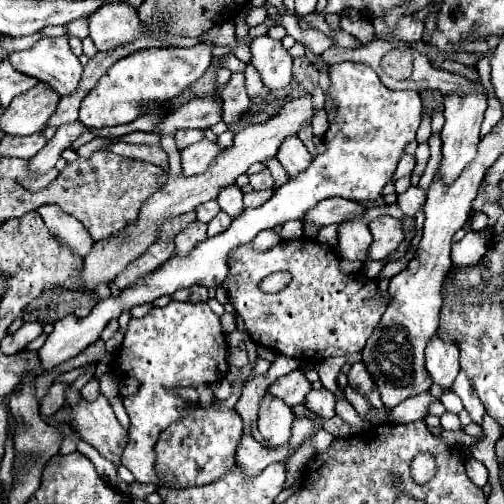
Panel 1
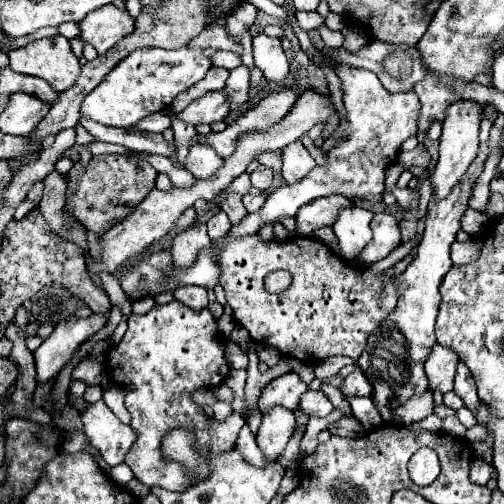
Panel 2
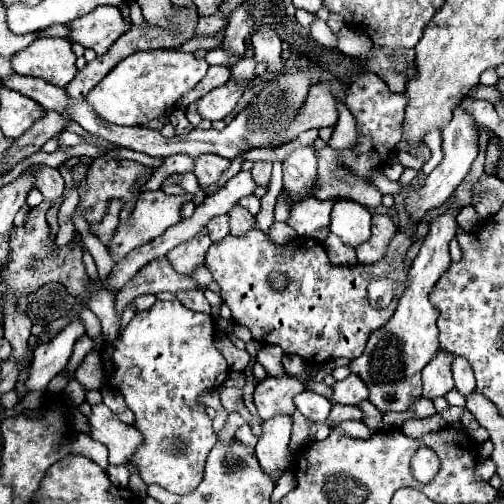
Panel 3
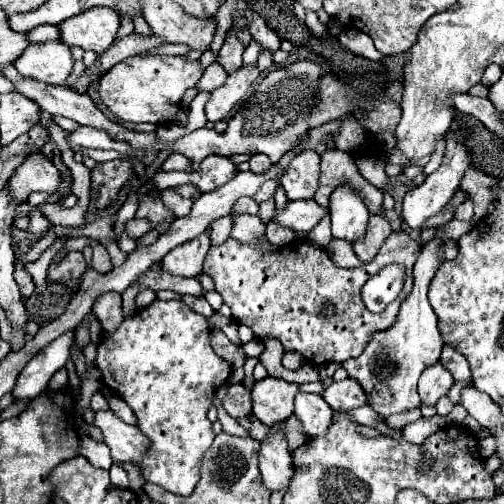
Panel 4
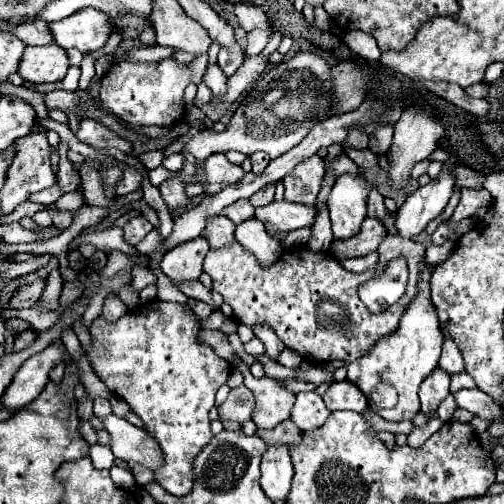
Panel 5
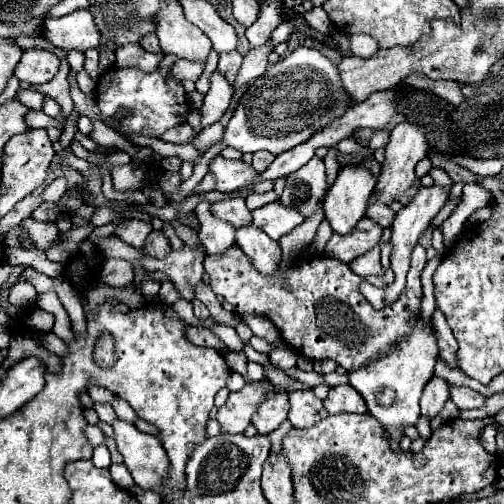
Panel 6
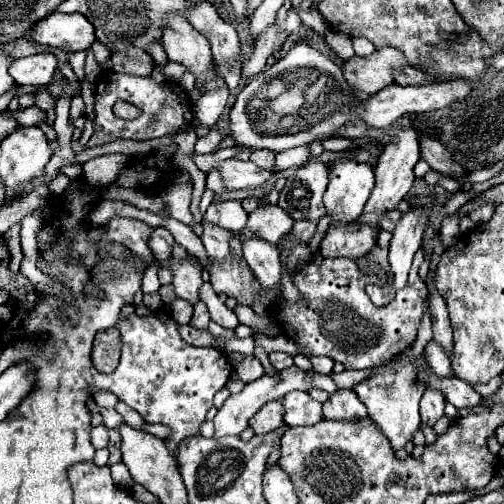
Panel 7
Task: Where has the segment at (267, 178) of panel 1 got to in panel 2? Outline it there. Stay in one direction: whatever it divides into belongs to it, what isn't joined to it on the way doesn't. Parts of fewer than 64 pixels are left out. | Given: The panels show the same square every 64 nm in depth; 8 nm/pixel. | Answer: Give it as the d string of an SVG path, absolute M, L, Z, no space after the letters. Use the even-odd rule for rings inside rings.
M258 166L258 168L250 174L250 178L252 178L252 186L264 192L264 190L268 190L270 184L272 184L272 170L270 170L268 166Z

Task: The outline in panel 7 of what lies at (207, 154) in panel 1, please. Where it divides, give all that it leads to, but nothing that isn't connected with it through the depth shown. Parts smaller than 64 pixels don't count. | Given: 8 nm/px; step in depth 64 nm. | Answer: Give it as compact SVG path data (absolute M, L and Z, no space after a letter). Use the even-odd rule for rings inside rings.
M236 158L224 160L218 166L218 170L220 170L228 190L242 190L242 188L250 188L250 186L262 186L274 176L272 170L262 170L252 162L242 162L242 160L236 160Z

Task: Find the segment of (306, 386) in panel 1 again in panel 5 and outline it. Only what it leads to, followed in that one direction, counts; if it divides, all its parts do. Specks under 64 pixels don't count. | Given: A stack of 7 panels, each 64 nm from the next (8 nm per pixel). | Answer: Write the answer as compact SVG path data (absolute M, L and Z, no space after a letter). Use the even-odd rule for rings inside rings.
M238 360L234 364L242 374L244 374L244 384L254 392L256 396L256 408L252 414L252 422L262 430L262 428L274 428L280 422L284 422L286 418L290 418L290 410L292 410L292 400L294 394L288 392L286 388L282 388L276 380L264 376L260 380L256 380L250 370L248 364Z

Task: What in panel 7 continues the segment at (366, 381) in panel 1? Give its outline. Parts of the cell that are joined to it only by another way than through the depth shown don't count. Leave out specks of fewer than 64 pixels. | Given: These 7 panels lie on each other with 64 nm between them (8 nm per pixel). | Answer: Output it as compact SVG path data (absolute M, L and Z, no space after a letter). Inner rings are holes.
M342 390L332 394L324 402L324 418L326 420L340 420L340 422L354 422L366 418L366 408L360 404L360 398L352 390Z

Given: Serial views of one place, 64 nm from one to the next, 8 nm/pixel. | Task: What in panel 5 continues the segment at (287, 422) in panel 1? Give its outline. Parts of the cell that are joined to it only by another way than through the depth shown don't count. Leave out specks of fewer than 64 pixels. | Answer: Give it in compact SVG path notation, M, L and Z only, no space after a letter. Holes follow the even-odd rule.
M268 446L264 458L262 458L262 478L260 486L264 494L272 502L286 502L288 492L290 492L290 480L292 480L292 464L290 464L290 454L286 446Z

